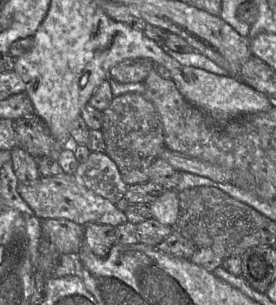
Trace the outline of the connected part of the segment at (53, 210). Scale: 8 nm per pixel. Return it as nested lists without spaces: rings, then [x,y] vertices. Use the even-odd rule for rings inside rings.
[[[64,172],[52,177],[39,177],[32,185],[18,184],[18,192],[41,220],[67,219],[85,226],[90,223],[117,227],[127,222],[123,211],[115,204],[86,188],[74,174]]]

